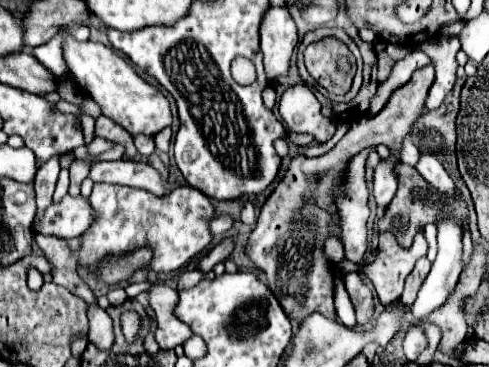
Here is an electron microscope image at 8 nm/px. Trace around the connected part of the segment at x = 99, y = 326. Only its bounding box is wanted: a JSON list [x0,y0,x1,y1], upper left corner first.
[88,304,114,348]

